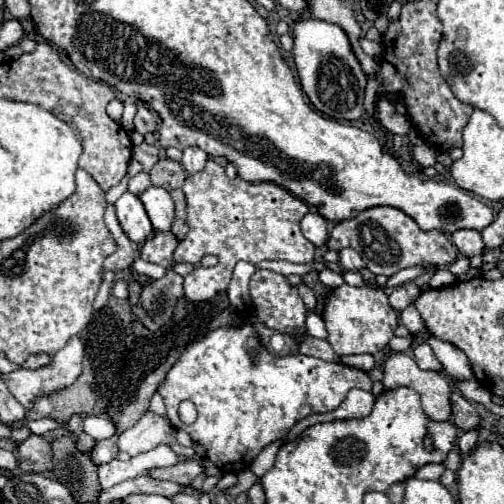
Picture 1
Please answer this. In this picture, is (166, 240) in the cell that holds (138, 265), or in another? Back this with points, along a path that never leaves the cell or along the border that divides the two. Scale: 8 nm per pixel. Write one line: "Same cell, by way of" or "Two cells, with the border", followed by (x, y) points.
Two cells, with the border (137, 256), (141, 257), (143, 260), (145, 260), (145, 262), (152, 262), (153, 264), (158, 264), (159, 266), (162, 266), (166, 269)

